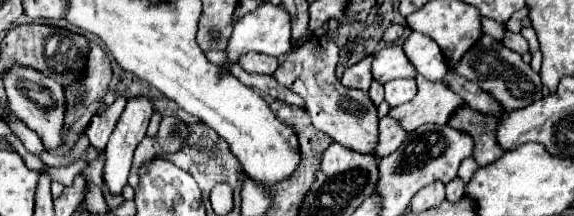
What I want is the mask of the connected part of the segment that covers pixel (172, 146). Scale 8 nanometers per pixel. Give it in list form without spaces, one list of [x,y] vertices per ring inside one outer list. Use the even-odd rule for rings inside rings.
[[[164,116],[160,122],[160,128],[154,136],[144,136],[144,140],[140,142],[140,146],[134,152],[134,164],[132,164],[132,172],[128,178],[128,184],[132,188],[136,188],[138,184],[138,168],[150,160],[152,156],[162,156],[162,154],[174,154],[180,152],[186,142],[188,142],[188,124],[184,124],[180,118],[176,116]]]

